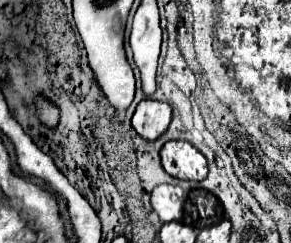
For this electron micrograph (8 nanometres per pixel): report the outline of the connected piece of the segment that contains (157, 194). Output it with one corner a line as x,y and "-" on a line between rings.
159,185
151,193
151,207
161,221
179,221
183,211
185,191
177,185

